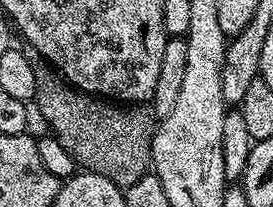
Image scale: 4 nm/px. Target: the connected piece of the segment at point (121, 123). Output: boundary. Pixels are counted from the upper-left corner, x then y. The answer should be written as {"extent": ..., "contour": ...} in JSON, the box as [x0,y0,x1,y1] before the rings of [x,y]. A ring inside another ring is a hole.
{"extent":[22,47,156,190],"contour":[[[23,47],[22,53],[24,58],[28,58],[32,70],[36,70],[36,94],[33,103],[38,104],[39,114],[50,123],[49,131],[58,139],[60,146],[64,146],[64,150],[68,150],[68,154],[72,154],[75,165],[87,172],[104,174],[104,178],[108,178],[123,190],[140,182],[140,178],[147,175],[152,168],[150,146],[156,131],[153,107],[146,102],[141,104],[118,103],[101,96],[92,96],[88,92],[80,92],[74,85],[67,84],[52,65],[34,48]]]}

